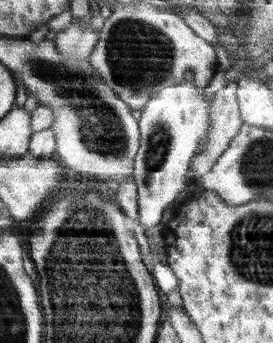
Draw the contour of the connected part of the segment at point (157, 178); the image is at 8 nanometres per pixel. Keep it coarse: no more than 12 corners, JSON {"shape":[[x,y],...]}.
{"shape":[[186,76],[150,94],[131,174],[138,223],[186,189],[209,102]]}

